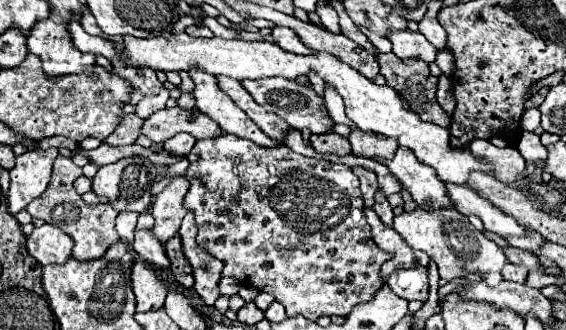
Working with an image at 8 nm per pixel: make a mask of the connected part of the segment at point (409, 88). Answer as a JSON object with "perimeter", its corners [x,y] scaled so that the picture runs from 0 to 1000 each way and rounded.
{"perimeter":[[[666,161],[663,167],[666,191],[670,191],[670,221],[684,239],[684,258],[701,270],[701,282],[712,300],[712,318],[726,336],[733,336],[747,367],[761,367],[772,373],[779,385],[793,385],[797,355],[790,342],[783,342],[783,330],[776,324],[772,300],[769,300],[769,276],[772,276],[772,233],[765,233],[758,221],[758,197],[751,185],[737,185],[737,179],[701,179],[694,161]]]}

